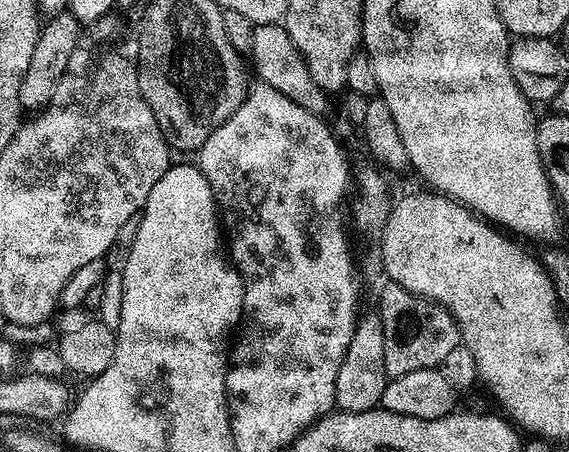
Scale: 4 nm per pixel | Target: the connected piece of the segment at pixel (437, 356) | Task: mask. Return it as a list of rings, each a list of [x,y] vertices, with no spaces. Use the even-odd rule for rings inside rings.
[[[385,282],[378,314],[384,326],[386,373],[395,377],[414,369],[439,368],[461,346],[460,330],[452,314],[441,303],[410,293],[402,285]]]

